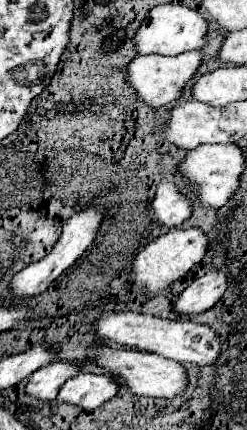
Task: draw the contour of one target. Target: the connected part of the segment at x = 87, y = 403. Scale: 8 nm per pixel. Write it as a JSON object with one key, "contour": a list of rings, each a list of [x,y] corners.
{"contour":[[[83,375],[71,377],[61,385],[57,393],[57,403],[69,403],[85,411],[93,411],[105,401],[109,401],[119,389],[119,383],[109,375]]]}

